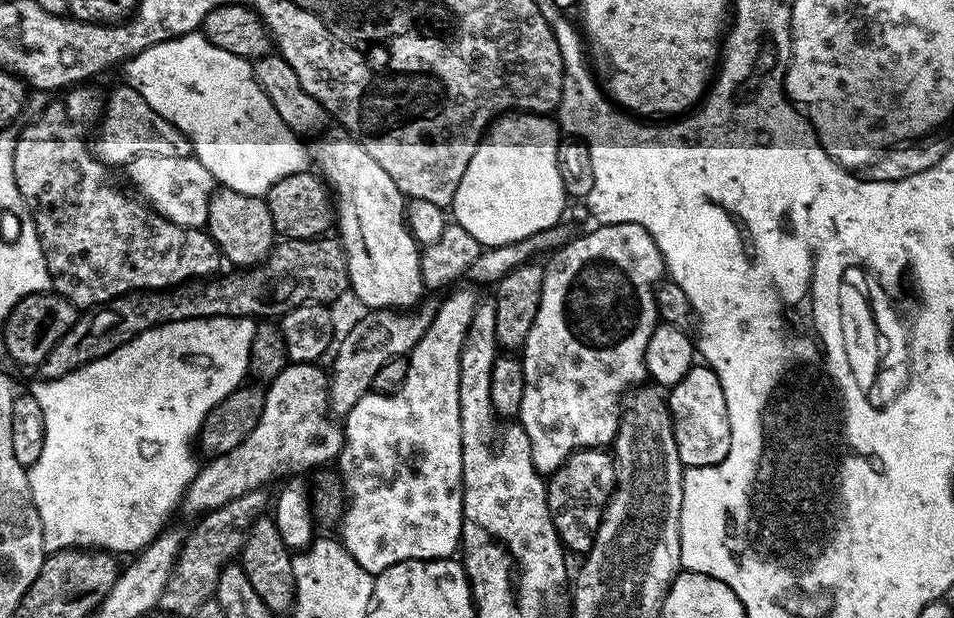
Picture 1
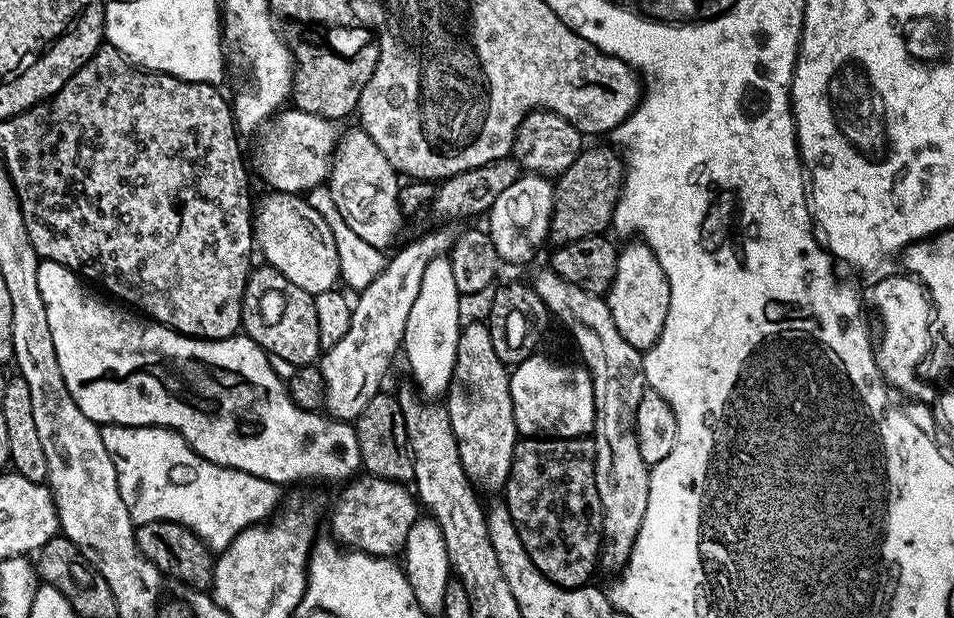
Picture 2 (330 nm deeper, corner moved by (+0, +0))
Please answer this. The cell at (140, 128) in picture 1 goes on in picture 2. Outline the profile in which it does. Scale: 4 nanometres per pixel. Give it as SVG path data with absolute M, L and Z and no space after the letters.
M288 106L283 109L259 133L260 141L256 144L256 153L250 162L251 167L260 174L277 192L307 194L327 181L332 172L332 157L338 143L337 125L326 118L306 114L302 109Z

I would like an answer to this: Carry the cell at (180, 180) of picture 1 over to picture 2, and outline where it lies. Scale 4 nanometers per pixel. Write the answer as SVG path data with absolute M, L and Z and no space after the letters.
M294 192L267 193L264 205L254 212L254 244L265 256L271 267L284 275L296 288L309 297L316 297L326 290L337 287L340 277L338 247L330 226L303 195Z

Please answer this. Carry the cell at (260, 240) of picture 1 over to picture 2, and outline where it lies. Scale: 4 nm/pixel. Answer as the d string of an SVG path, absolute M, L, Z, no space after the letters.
M253 267L248 277L248 285L244 291L242 318L240 319L243 335L249 336L254 342L258 342L258 346L262 346L265 352L271 354L277 361L285 360L286 363L292 364L291 366L315 365L322 355L322 349L318 342L318 314L311 306L305 307L305 312L295 312L288 300L305 299L304 291L291 284L277 268L263 267Z

